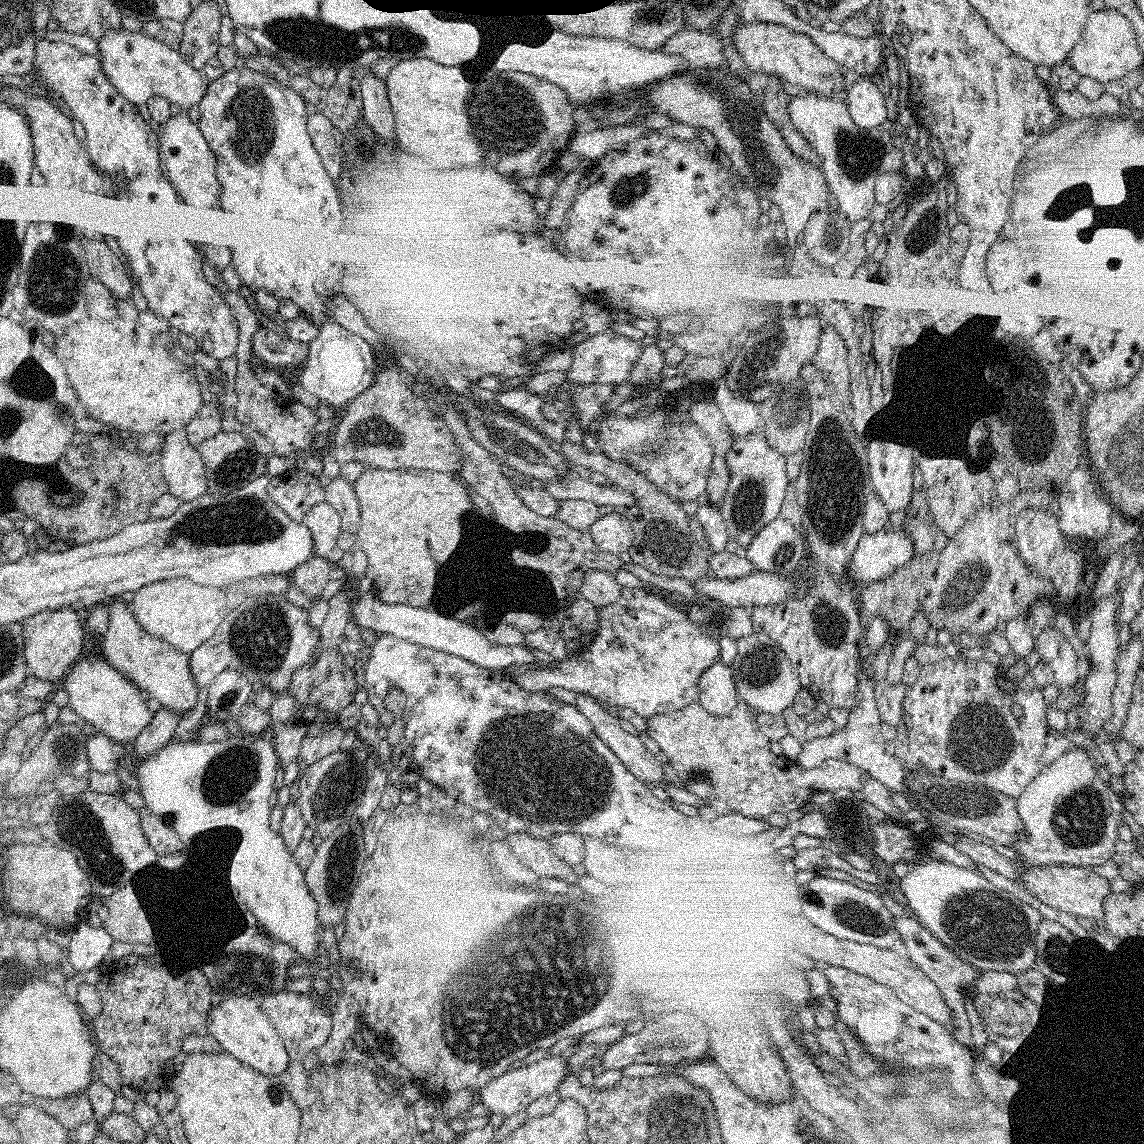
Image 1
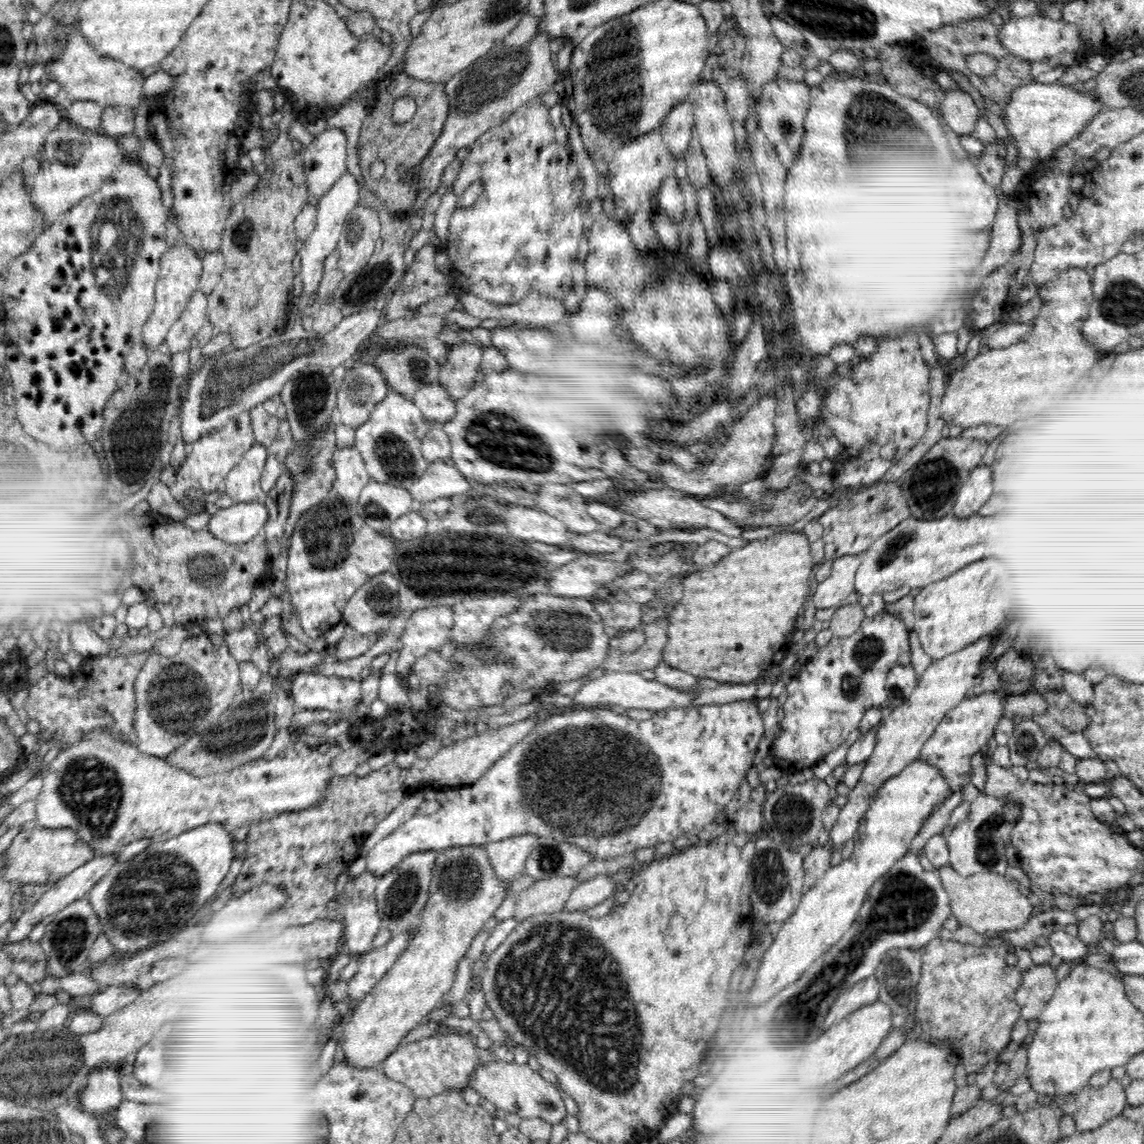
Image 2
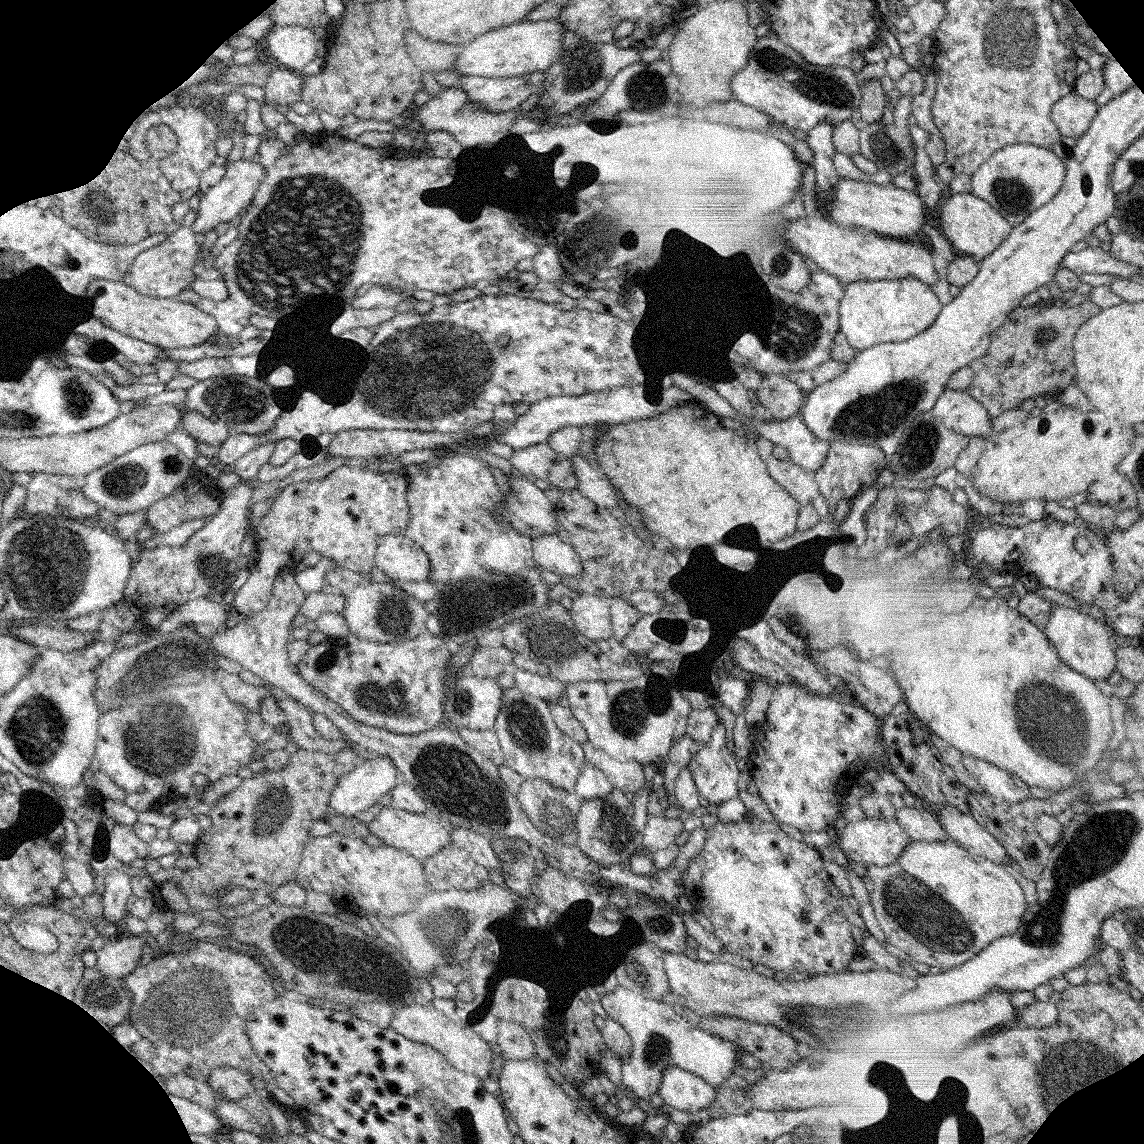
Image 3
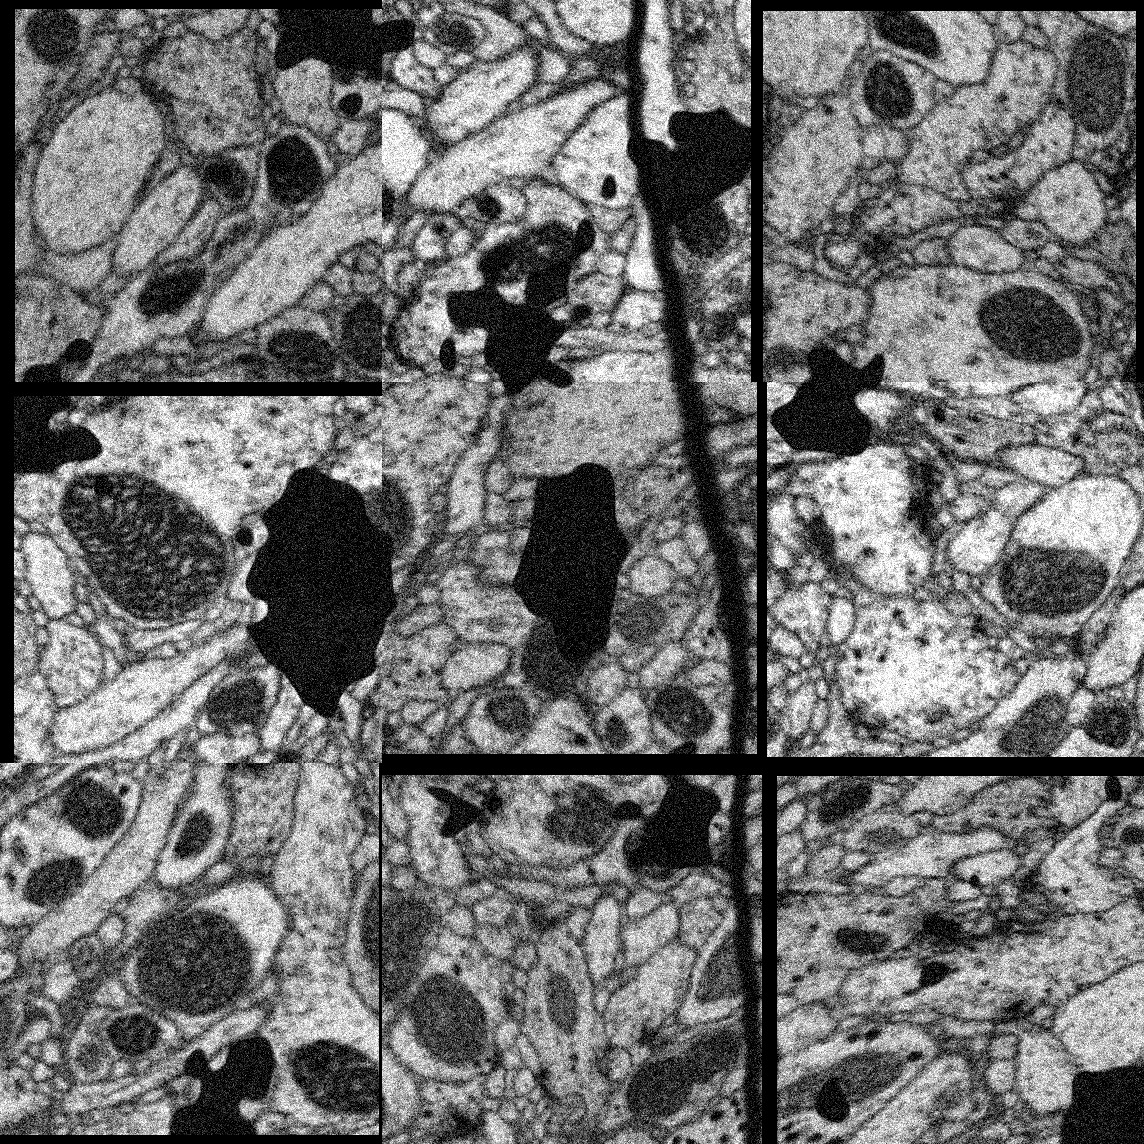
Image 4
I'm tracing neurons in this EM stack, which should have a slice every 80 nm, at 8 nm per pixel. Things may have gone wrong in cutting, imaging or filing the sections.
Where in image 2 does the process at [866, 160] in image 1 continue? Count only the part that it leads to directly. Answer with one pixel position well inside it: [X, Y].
[333, 207]

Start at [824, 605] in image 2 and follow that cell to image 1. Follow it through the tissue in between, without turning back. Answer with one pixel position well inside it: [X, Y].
[322, 518]

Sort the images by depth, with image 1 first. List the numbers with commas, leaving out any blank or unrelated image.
1, 3, 4, 2

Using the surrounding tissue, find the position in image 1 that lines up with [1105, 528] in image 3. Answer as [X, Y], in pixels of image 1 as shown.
[123, 269]

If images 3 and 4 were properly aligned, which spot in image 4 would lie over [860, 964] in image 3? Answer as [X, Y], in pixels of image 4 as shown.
[1016, 675]

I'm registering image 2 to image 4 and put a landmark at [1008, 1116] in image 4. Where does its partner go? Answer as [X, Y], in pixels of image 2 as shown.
[42, 98]

